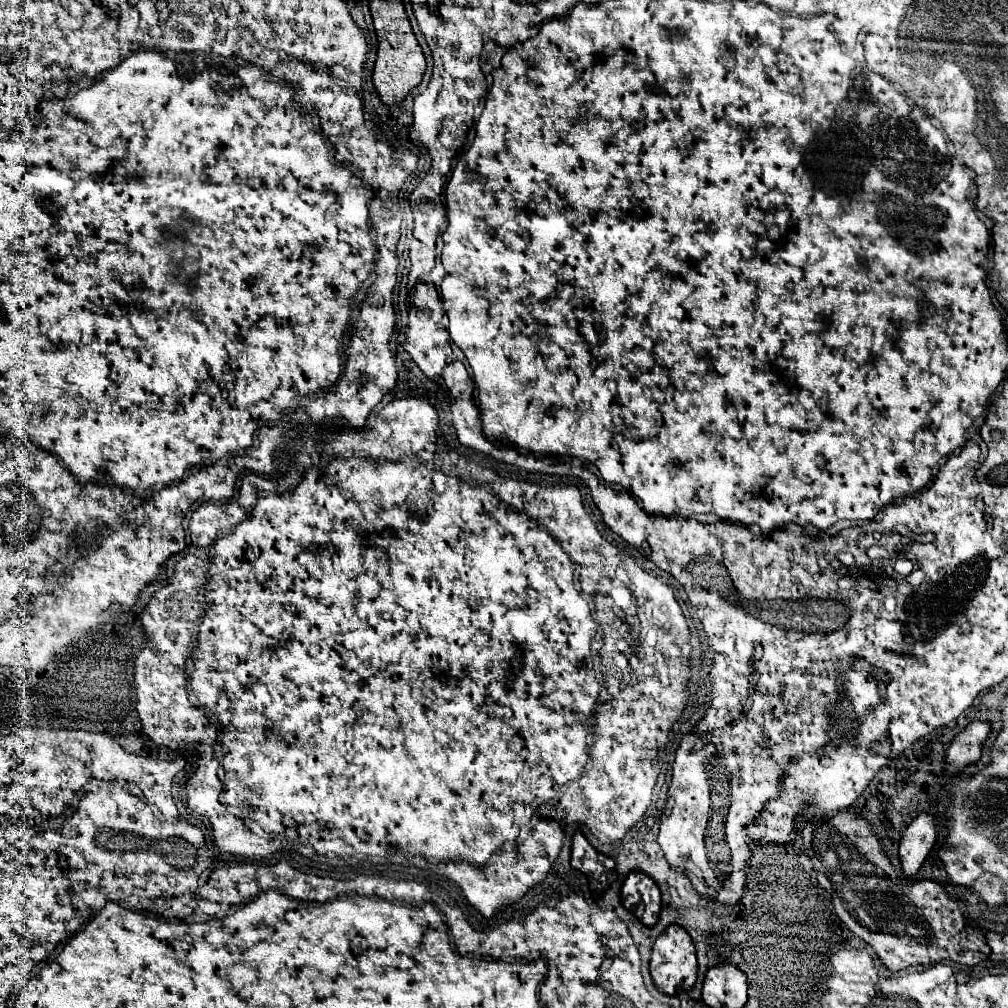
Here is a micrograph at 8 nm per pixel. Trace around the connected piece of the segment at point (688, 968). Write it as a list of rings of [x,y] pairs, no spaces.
[[[676,923],[670,925],[654,943],[650,975],[666,995],[688,991],[696,981],[696,953],[690,935]]]

